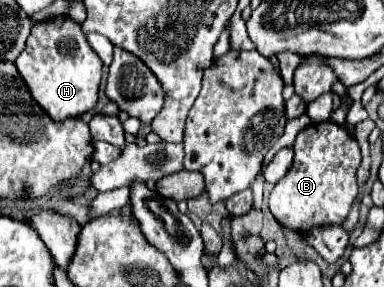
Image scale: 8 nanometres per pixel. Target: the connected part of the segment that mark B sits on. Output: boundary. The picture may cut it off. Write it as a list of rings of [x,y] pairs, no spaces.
[[[325,121],[299,131],[293,149],[293,167],[275,185],[269,197],[269,209],[273,217],[281,227],[287,227],[299,235],[309,235],[315,227],[341,225],[357,197],[355,171],[361,163],[359,143],[351,139],[341,125]]]

